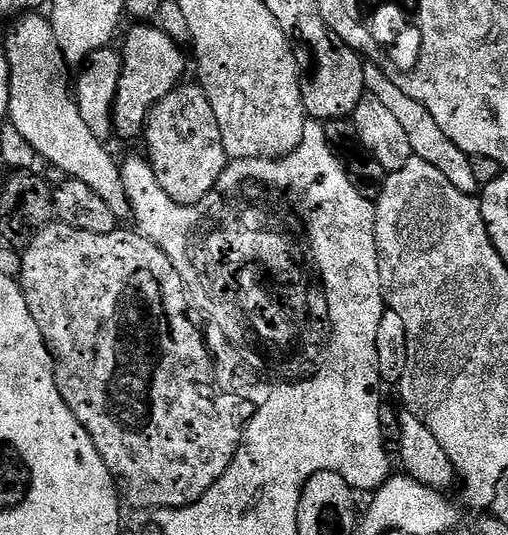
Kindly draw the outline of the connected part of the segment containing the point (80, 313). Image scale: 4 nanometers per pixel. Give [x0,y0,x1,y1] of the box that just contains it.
[17,220,249,512]

